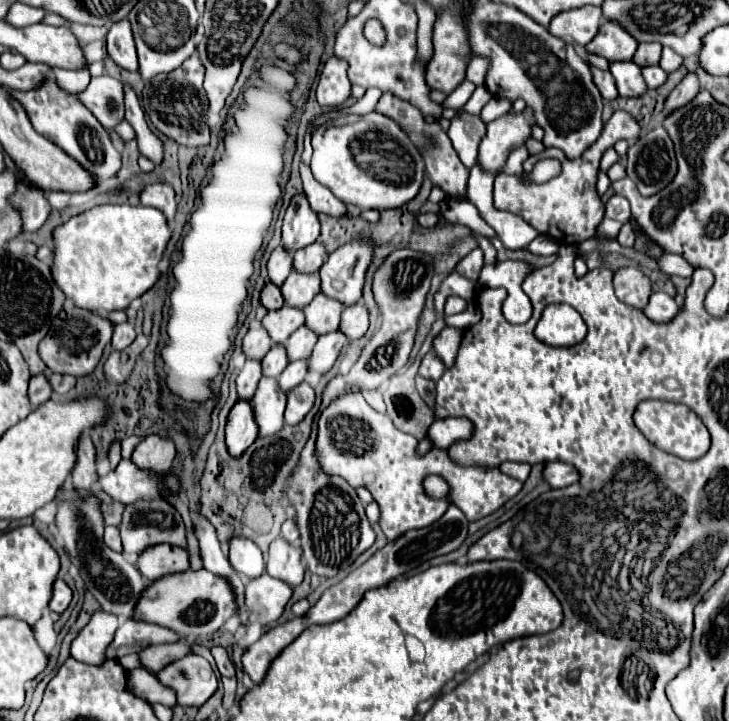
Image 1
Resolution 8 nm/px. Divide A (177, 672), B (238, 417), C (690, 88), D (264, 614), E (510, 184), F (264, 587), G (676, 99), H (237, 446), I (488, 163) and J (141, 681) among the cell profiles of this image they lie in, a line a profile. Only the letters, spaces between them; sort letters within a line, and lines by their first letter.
A
B H
C G
D F
E
I
J

